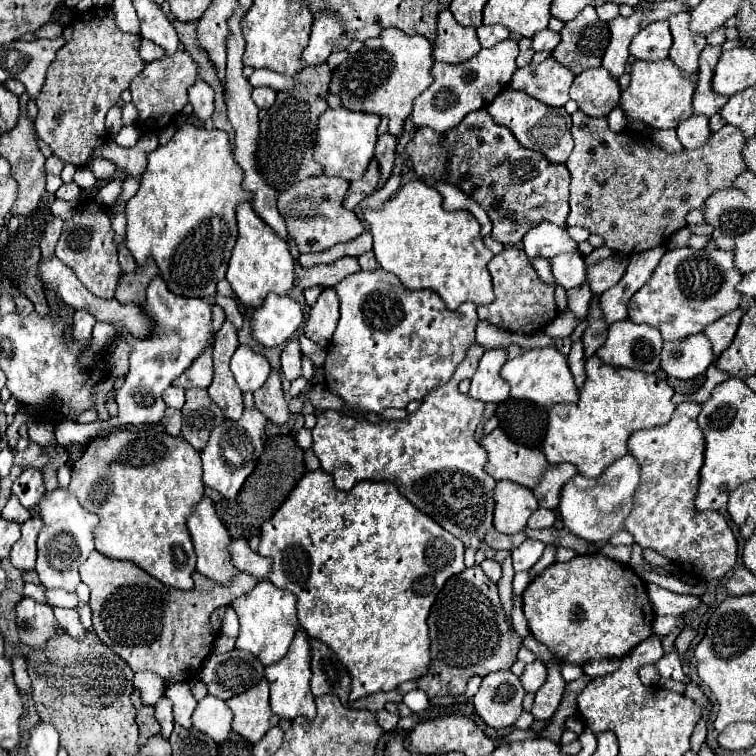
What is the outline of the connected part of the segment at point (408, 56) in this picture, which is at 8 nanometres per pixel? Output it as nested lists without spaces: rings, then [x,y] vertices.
[[[384,29],[376,39],[364,41],[364,47],[350,55],[340,67],[332,71],[330,93],[342,99],[340,105],[360,113],[376,113],[390,119],[390,133],[402,133],[404,119],[412,113],[412,101],[432,83],[432,45],[422,37],[408,37],[400,29]]]

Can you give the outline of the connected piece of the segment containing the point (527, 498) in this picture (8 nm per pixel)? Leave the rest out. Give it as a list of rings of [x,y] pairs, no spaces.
[[[498,481],[494,489],[494,499],[494,527],[504,535],[520,533],[526,527],[528,517],[538,509],[534,493],[512,481]]]

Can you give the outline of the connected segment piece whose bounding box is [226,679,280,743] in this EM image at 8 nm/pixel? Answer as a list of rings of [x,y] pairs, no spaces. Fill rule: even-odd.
[[[262,679],[258,685],[248,689],[242,695],[236,695],[226,701],[232,709],[232,731],[248,739],[250,743],[258,743],[264,733],[278,725],[280,717],[272,713],[268,705],[268,681]]]

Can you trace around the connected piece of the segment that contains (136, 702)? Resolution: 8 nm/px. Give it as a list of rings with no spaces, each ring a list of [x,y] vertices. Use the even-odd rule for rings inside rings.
[[[134,691],[132,693],[132,705],[136,707],[136,723],[140,727],[140,739],[138,739],[138,745],[142,747],[152,735],[160,733],[160,725],[154,717],[154,707],[152,705],[144,705],[142,699],[140,699],[140,691]]]

